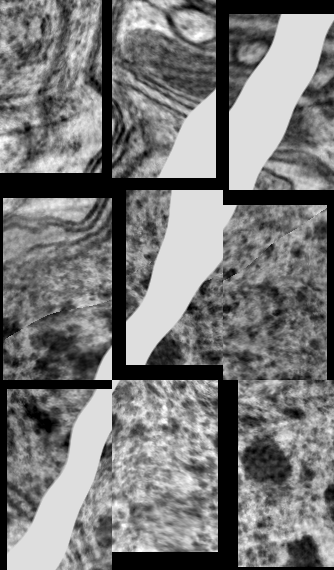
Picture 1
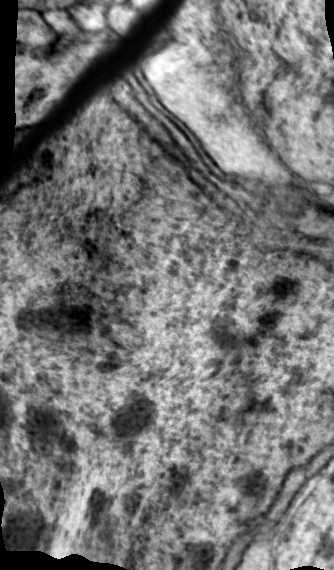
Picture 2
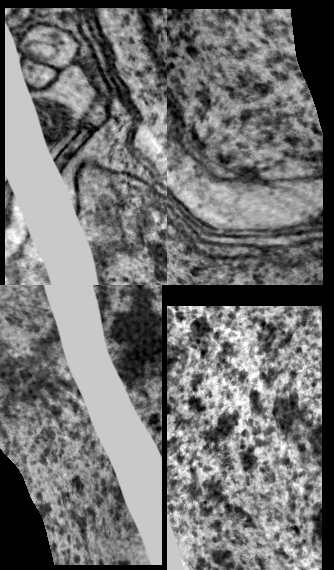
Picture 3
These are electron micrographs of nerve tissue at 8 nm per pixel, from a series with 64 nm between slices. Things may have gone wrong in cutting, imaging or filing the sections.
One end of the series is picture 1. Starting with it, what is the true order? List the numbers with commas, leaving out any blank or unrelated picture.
1, 2, 3

